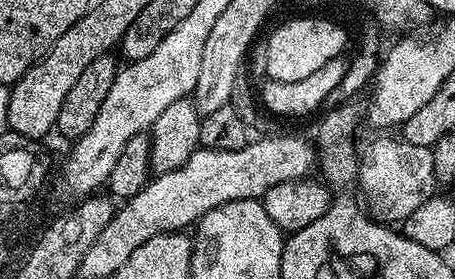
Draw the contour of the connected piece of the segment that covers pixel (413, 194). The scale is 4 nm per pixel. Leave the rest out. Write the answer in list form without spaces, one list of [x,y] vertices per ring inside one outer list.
[[[375,136],[361,150],[357,162],[357,186],[363,189],[363,194],[367,197],[366,209],[376,219],[387,224],[399,224],[409,216],[409,212],[413,212],[413,208],[425,204],[425,200],[436,193],[437,179],[430,146],[409,144],[399,136],[387,137],[391,136]]]

